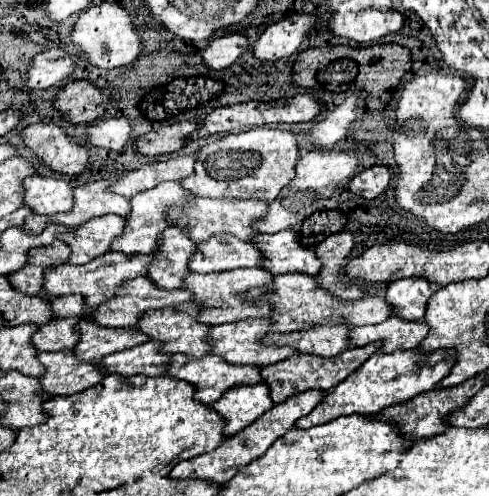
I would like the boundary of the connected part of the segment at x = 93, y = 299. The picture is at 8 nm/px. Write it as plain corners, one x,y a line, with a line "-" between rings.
106,253
86,265
60,265
58,269
54,269
48,277
46,277
46,291
52,295
68,295
68,293
80,293
84,295
84,301
90,309
100,307
102,303
106,303
108,299
112,299
116,295
116,291
130,279
138,277
138,275
146,275
148,267
152,263
156,253
136,253
136,255
126,255
126,253

